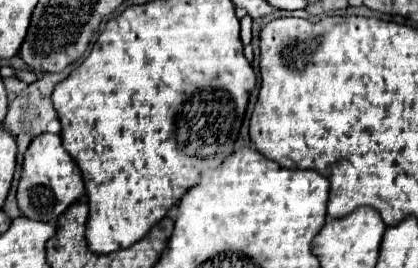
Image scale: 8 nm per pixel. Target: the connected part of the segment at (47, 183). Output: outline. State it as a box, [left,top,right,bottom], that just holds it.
[17,133,85,223]

